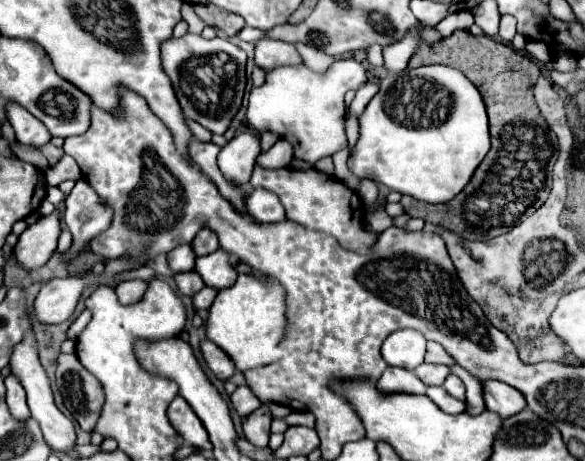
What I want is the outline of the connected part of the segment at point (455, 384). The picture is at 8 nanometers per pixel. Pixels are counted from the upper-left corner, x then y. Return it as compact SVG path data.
M449 375L449 377L445 379L443 387L445 387L445 391L447 391L449 395L453 395L455 399L461 399L461 401L465 401L465 385L461 383L461 379L459 379L459 377L455 377L455 375Z

